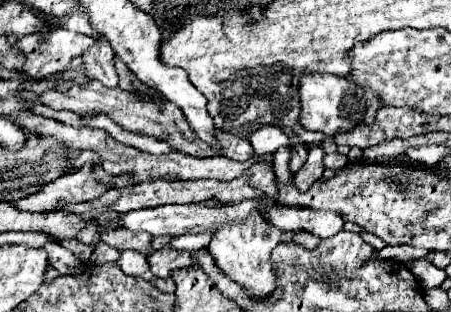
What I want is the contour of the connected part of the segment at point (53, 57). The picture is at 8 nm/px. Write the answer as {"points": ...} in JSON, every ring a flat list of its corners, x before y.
{"points":[[48,25,44,31,24,35,18,41,22,53,26,53,26,65,22,69,30,77,42,79,50,73,64,71,72,59,82,57,94,43,98,43,96,37,68,31,62,25]]}

